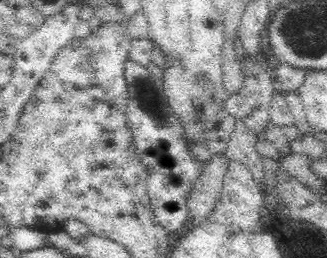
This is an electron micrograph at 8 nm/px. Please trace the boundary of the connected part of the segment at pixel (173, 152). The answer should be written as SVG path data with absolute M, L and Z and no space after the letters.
M133 58L125 65L129 115L136 145L148 168L147 194L155 219L170 233L190 224L191 191L203 172L203 162L189 150L184 122L168 101L163 80L148 72L145 64Z

